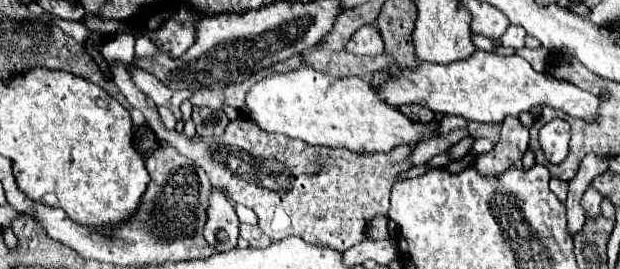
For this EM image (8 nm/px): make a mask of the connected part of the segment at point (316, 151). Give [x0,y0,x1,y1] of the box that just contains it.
[110,61,414,249]

